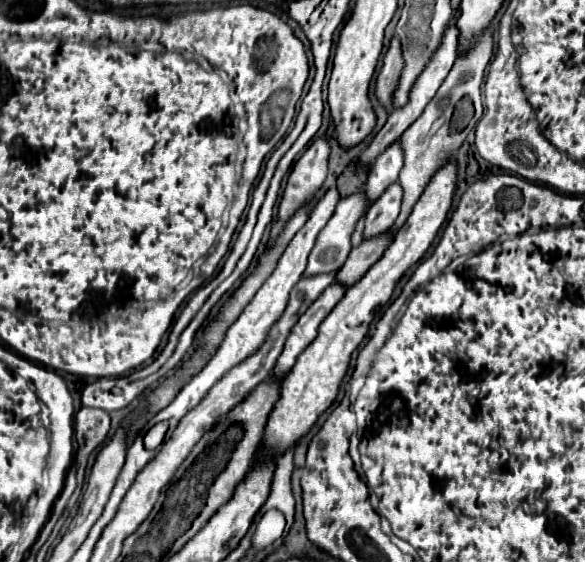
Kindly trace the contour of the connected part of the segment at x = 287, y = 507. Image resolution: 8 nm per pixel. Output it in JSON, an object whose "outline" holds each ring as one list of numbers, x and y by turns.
{"outline":[[286,451,286,455,282,455,276,463,276,471,270,483,270,495,266,499,266,503,262,505,262,511,268,509,278,509,282,511,288,521,292,521,290,517,294,515,294,497,292,497,292,487,290,487,290,475,292,475,292,451]]}

